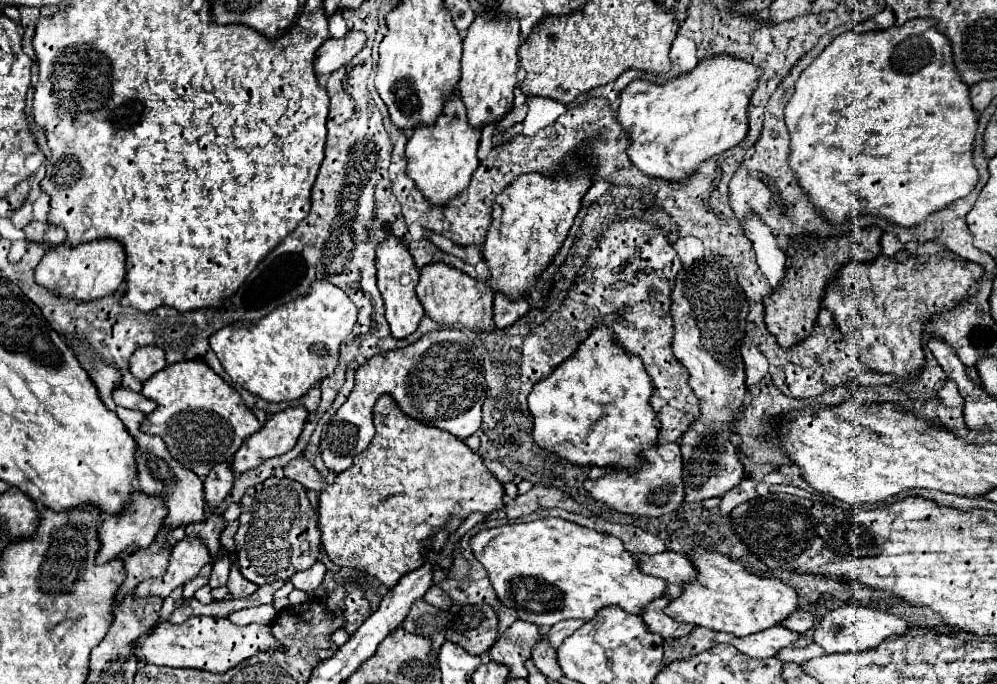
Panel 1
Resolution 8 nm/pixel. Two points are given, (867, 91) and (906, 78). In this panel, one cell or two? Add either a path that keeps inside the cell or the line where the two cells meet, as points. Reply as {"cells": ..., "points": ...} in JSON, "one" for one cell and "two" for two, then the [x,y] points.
{"cells":"one","points":[[871,86],[893,89]]}

